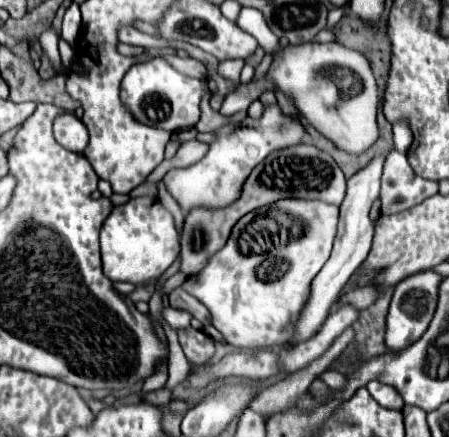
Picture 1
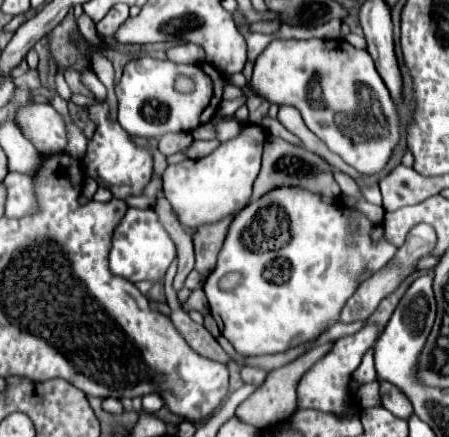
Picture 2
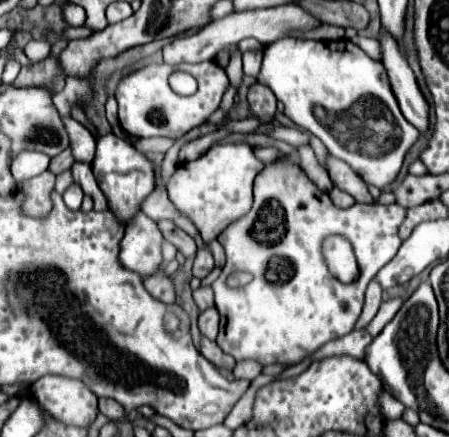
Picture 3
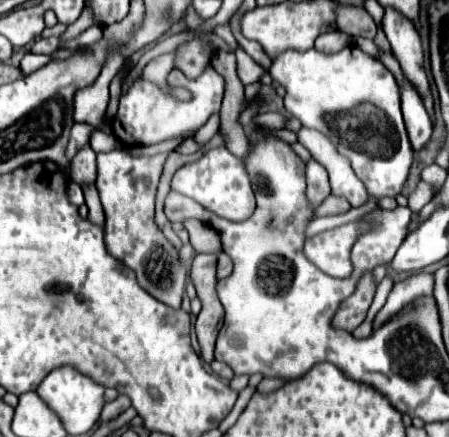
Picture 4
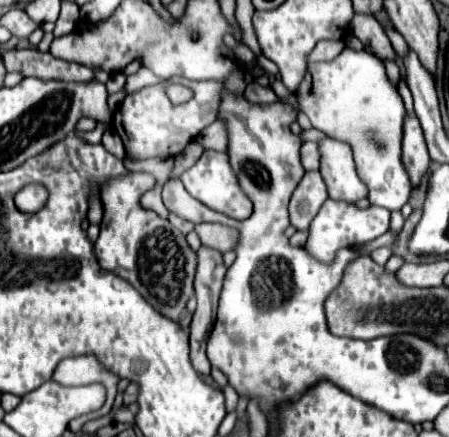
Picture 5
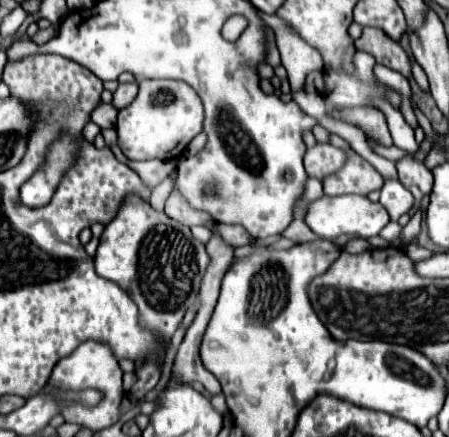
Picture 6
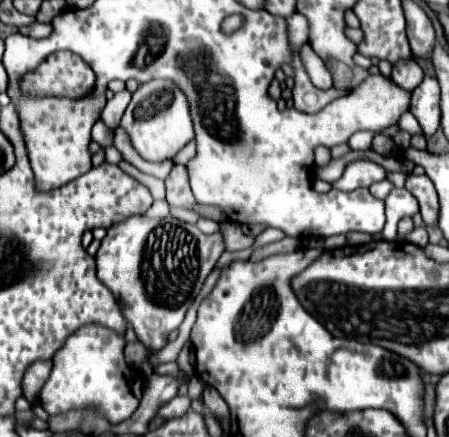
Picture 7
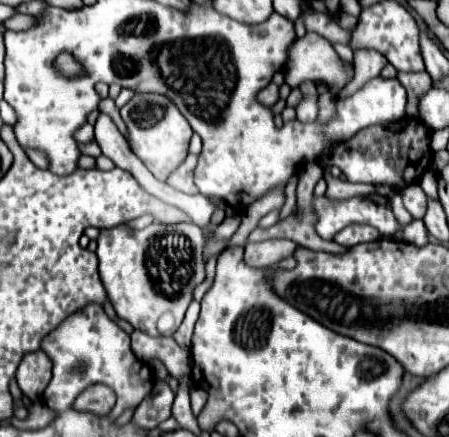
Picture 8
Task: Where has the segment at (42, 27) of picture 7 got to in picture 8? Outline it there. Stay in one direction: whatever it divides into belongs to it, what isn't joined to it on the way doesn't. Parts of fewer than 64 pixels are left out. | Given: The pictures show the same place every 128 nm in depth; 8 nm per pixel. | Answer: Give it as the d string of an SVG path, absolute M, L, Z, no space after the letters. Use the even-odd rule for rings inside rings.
M16 14L16 16L12 16L10 20L4 22L4 26L8 30L16 30L16 32L32 28L32 24L34 24L34 16L26 16L26 14Z

